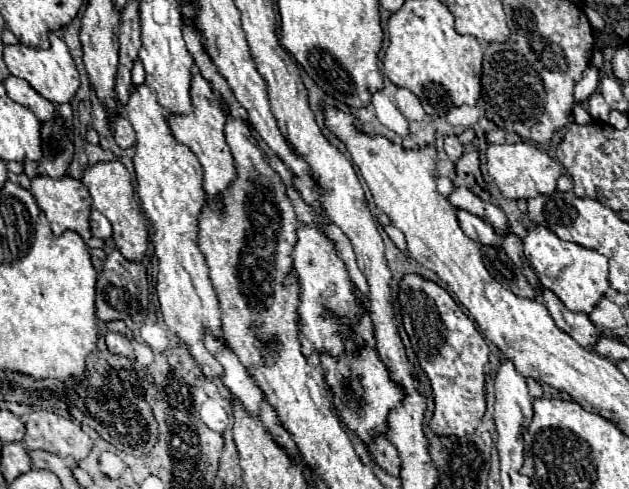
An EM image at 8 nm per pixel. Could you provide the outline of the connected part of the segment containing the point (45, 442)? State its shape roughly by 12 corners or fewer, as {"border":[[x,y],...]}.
{"border":[[31,412],[23,442],[79,462],[93,448],[79,424]]}

